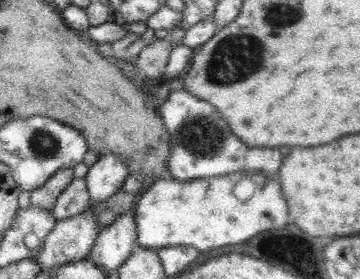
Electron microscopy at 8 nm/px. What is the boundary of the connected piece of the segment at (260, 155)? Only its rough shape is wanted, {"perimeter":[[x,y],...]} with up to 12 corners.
{"perimeter":[[186,88],[157,106],[177,180],[263,172],[277,148],[249,148]]}

